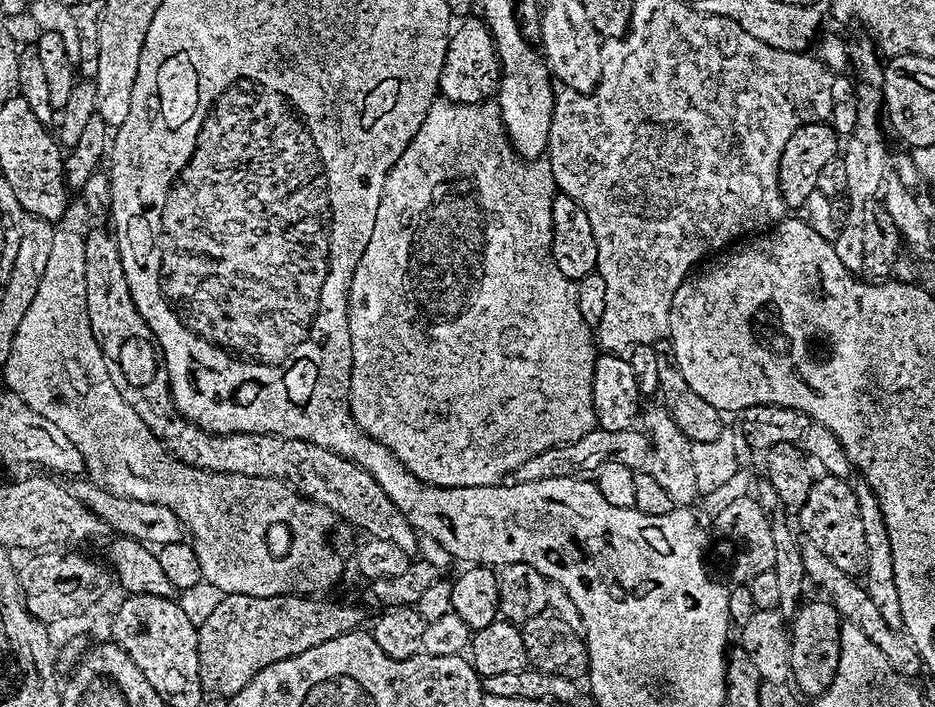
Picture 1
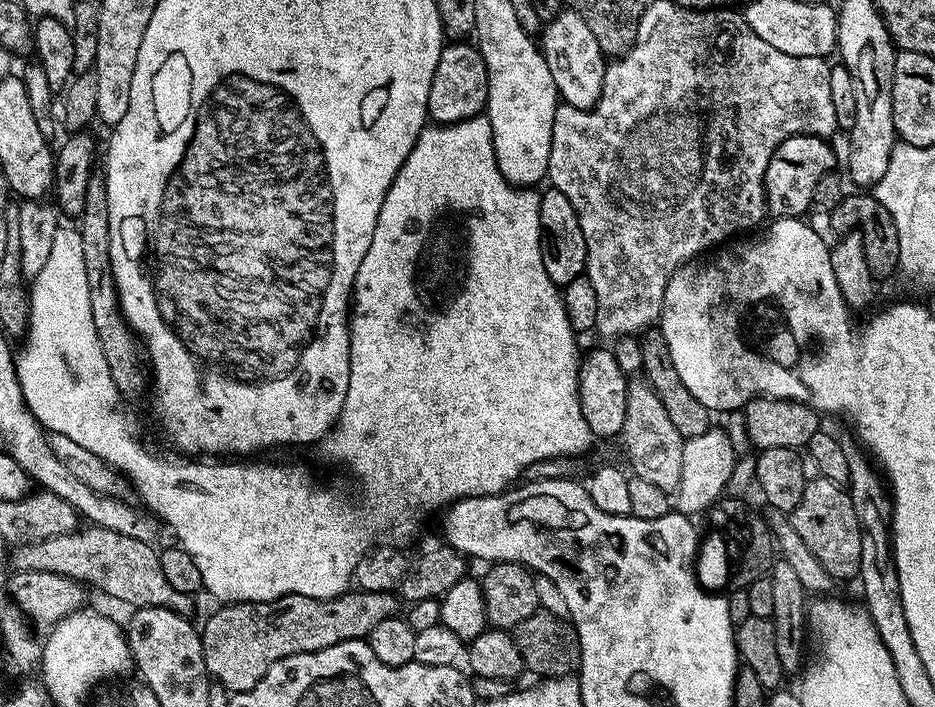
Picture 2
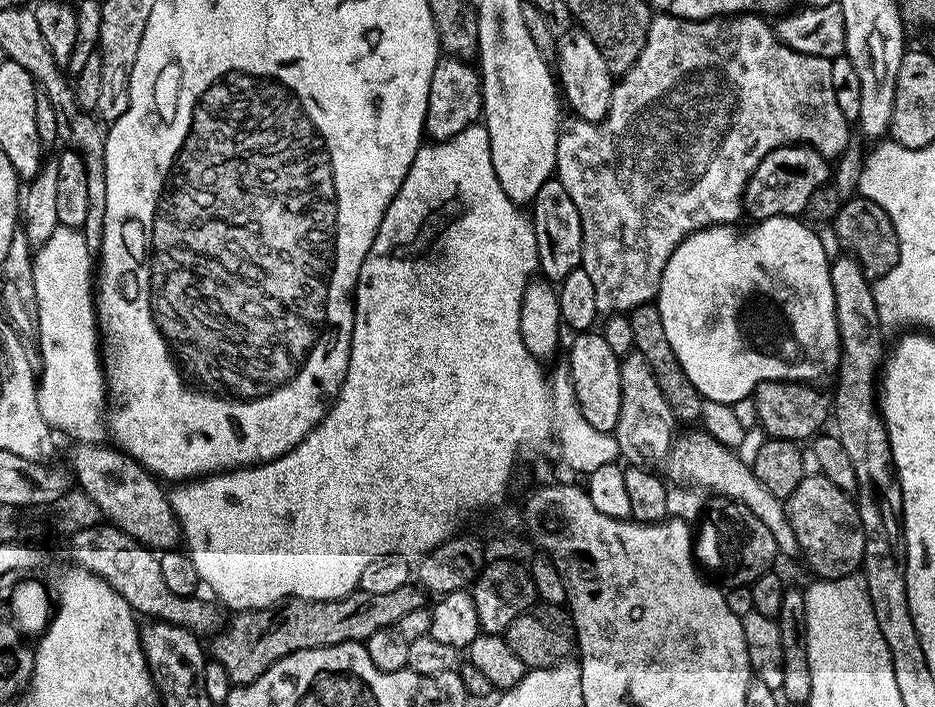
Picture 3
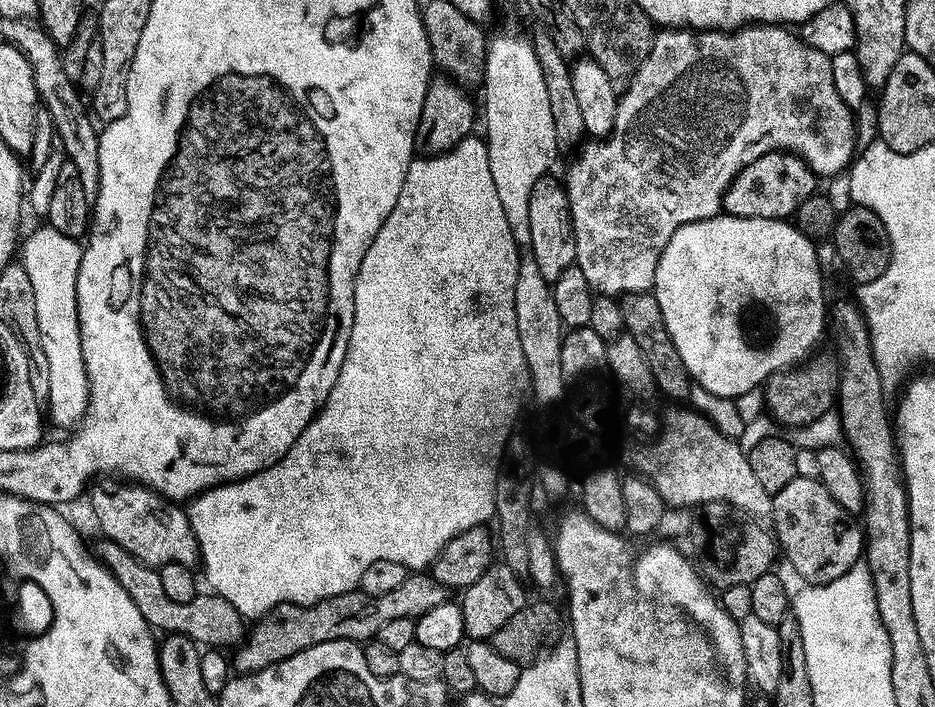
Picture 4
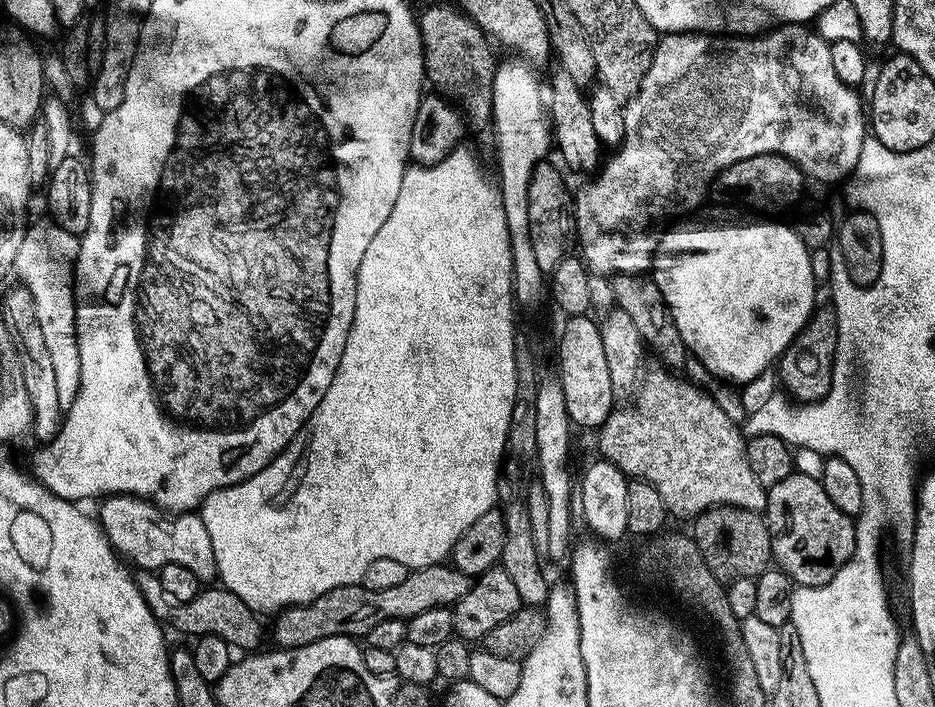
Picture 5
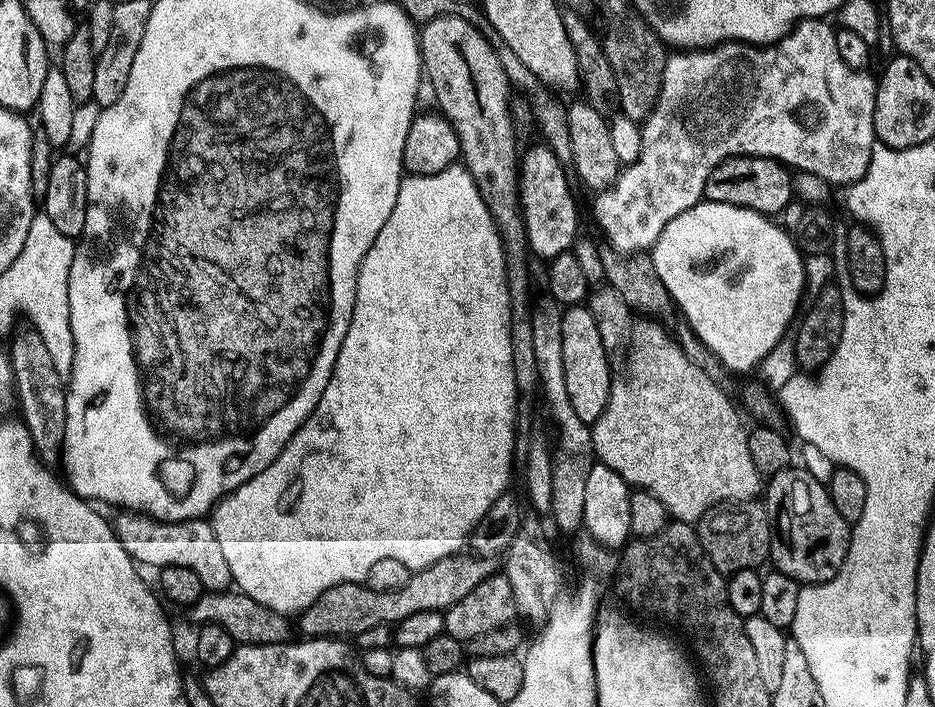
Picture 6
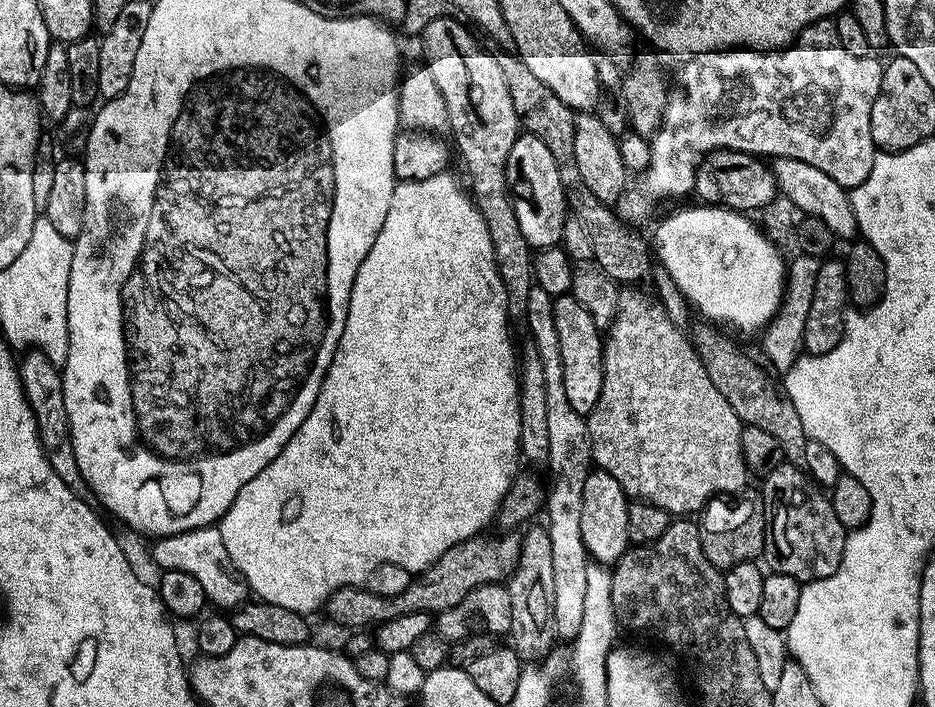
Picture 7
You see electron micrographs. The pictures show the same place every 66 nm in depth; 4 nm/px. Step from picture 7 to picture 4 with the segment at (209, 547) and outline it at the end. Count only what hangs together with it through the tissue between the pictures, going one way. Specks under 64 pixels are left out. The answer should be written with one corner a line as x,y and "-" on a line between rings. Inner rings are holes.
100,478
91,485
92,512
96,515
96,524
104,531
109,540
127,550
136,560
150,567
160,569
163,564
195,565
200,560
198,538
190,524
187,511
179,503
173,502
158,492
139,482
125,482
120,478

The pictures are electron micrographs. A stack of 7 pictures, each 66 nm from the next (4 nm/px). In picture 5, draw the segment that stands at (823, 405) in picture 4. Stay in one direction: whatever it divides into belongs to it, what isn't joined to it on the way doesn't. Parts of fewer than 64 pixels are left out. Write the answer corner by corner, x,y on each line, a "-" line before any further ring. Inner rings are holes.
831,306
817,307
808,320
808,325
801,330
778,361
779,383
783,391
796,402
813,404
815,400
821,400
832,389
832,377
836,374
838,359
836,351
839,348
842,348
842,337
836,309

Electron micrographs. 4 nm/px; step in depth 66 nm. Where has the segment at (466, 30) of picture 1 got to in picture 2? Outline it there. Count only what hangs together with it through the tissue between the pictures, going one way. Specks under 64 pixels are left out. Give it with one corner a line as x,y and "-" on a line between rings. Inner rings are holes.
472,42
445,43
434,82
430,82
428,115
436,124
457,124
481,115
488,106
488,75
486,62

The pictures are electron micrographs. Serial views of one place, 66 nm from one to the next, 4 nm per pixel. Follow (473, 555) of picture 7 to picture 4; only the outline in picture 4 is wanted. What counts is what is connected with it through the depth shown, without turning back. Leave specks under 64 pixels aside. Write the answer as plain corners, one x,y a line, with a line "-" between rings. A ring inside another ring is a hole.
410,574
402,586
390,590
390,594
371,596
359,590
343,592
317,604
280,604
265,612
251,625
246,639
235,649
234,668
237,673
257,672
279,660
290,658
310,646
318,646
331,640
367,641
375,637
385,626
396,618
418,618
426,610
434,610
443,600
449,599
450,592
441,581
431,574

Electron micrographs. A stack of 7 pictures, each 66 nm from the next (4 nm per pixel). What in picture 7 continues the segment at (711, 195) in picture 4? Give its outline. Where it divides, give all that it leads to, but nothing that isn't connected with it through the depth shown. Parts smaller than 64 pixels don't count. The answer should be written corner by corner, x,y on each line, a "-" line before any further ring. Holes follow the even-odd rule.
831,19
817,20
808,28
803,28
800,35
783,50
774,52
756,52
752,48
733,48
731,50
717,50
715,52
695,53
680,68
680,89
673,91
668,97
668,104
665,106
664,120
660,129
651,138
650,162
644,172
635,177
634,183
627,189
619,201
614,204
615,211
621,220
629,226
640,226
644,224
656,212
660,200
676,200
679,196
692,196
696,186
696,171
700,168
700,163
710,152
719,152
721,148
732,148
736,152
751,152
753,156
761,158
775,158
785,156
786,158
801,159
812,166
818,167
823,173
834,178
835,182
841,184
844,189
851,190
857,188
870,174
872,163
877,158
878,149
872,135
870,134
870,110
874,110
874,98
878,98
878,90
882,86
882,74
884,64
876,61
875,55
855,56
849,54
838,42
838,30

